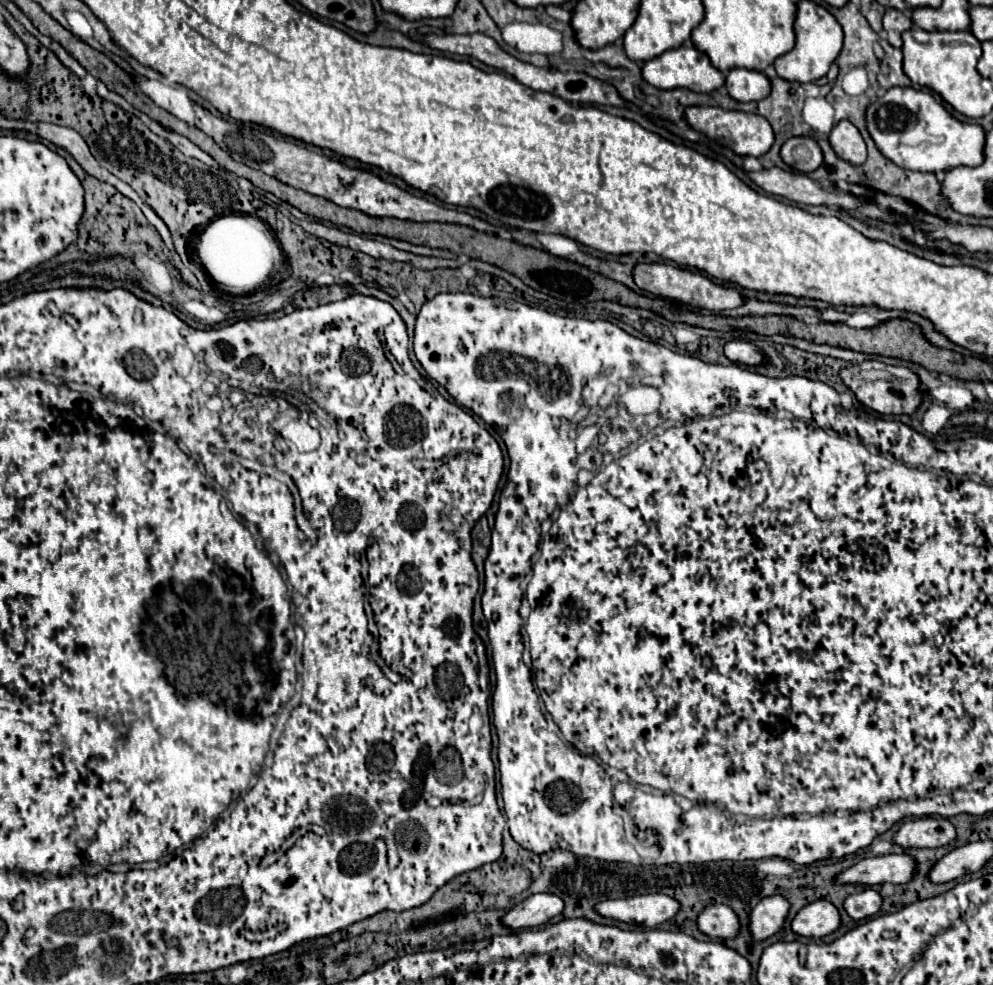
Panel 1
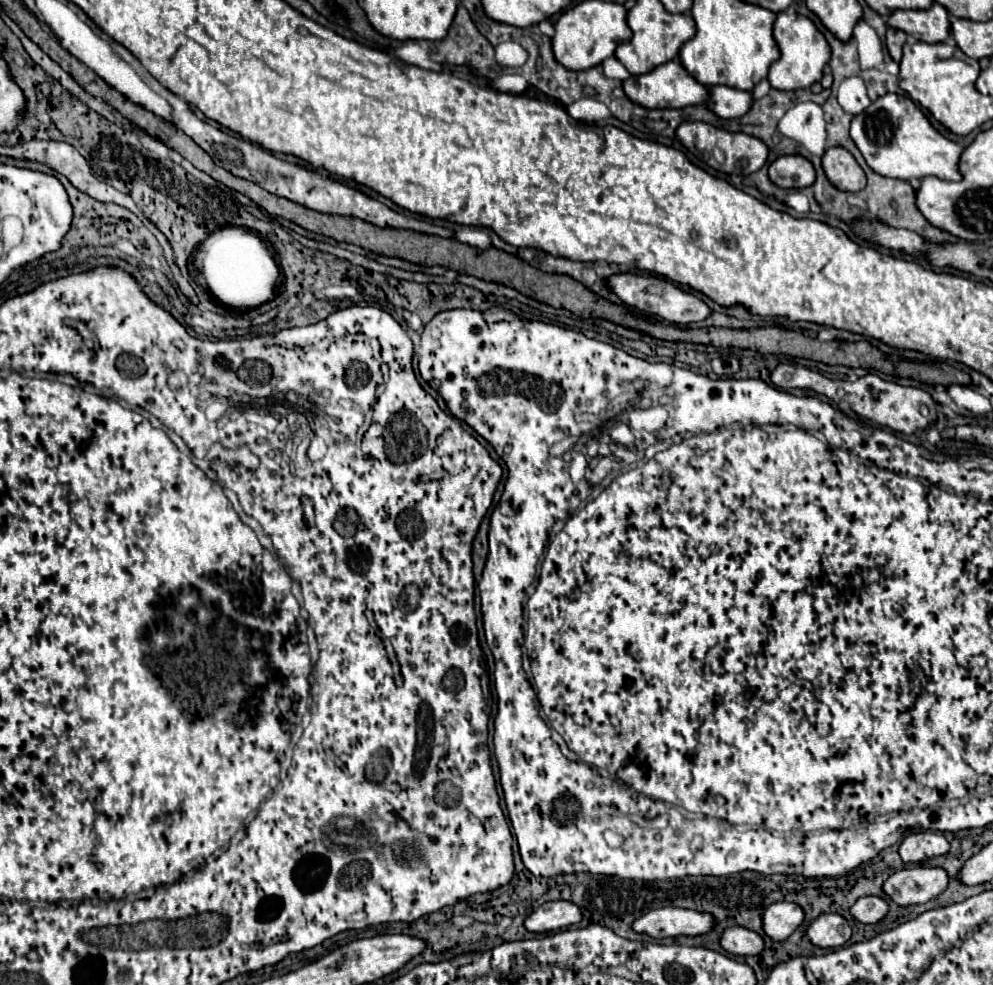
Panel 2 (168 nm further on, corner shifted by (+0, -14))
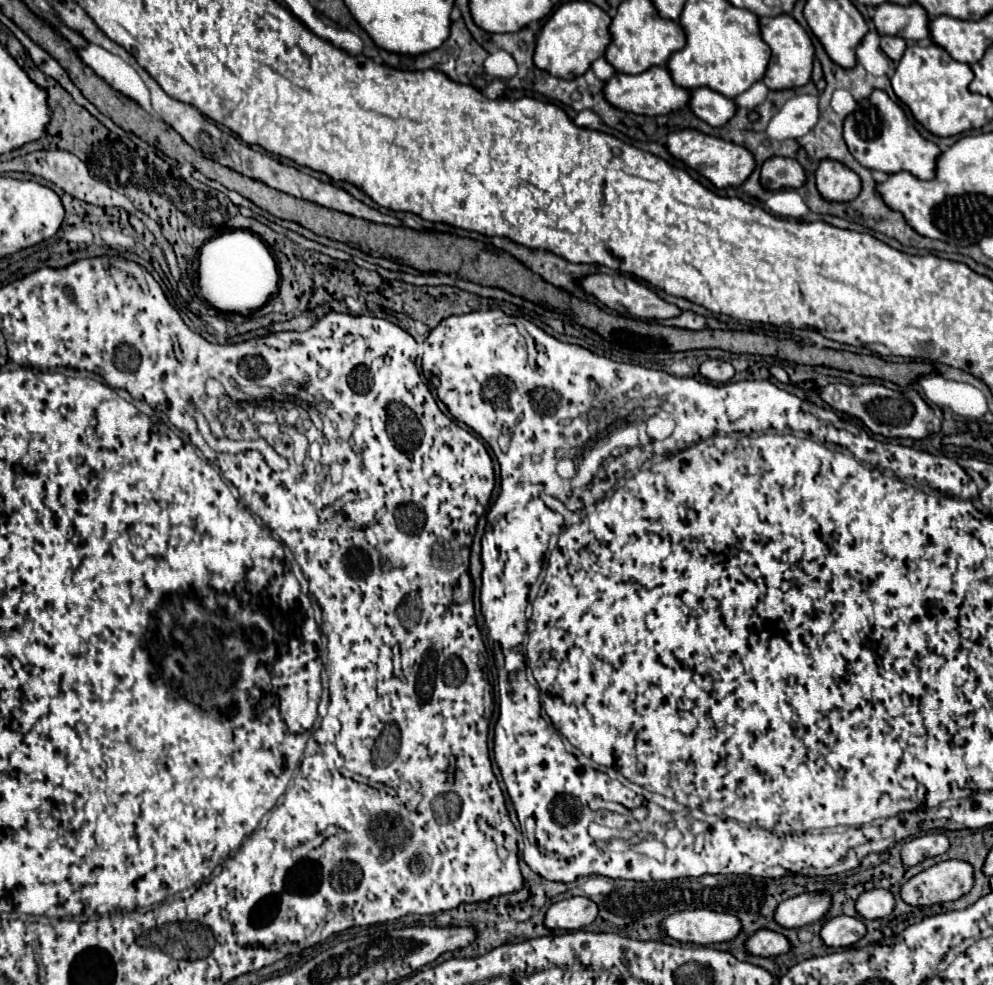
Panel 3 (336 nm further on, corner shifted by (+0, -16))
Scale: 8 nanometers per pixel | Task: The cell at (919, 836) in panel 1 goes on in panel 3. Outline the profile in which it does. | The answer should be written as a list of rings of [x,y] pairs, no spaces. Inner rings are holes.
[[[924,834],[904,844],[902,848],[902,862],[906,866],[916,866],[924,858],[944,854],[948,850],[948,838],[944,834]]]

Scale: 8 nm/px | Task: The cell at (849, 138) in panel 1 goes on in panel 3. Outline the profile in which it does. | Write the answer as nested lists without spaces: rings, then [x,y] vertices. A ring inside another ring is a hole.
[[[822,160],[816,170],[818,192],[830,202],[848,202],[860,194],[860,178],[838,160]]]

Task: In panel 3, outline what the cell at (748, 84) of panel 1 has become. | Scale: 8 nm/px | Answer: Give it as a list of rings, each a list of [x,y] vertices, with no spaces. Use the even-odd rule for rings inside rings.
[[[696,88],[690,92],[692,112],[710,126],[724,126],[736,114],[736,102],[710,88]]]

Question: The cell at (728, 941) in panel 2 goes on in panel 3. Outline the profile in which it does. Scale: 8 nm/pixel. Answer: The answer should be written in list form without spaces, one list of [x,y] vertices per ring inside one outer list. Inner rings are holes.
[[[758,930],[758,932],[754,932],[744,942],[744,946],[754,956],[780,956],[780,954],[786,954],[790,950],[788,940],[782,934],[770,932],[770,930]]]

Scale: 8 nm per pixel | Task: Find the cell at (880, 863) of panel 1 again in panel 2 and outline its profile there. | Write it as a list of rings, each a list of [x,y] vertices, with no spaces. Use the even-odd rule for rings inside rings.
[[[904,868],[894,872],[884,882],[884,892],[900,906],[924,904],[936,898],[948,886],[948,872],[944,868]]]

